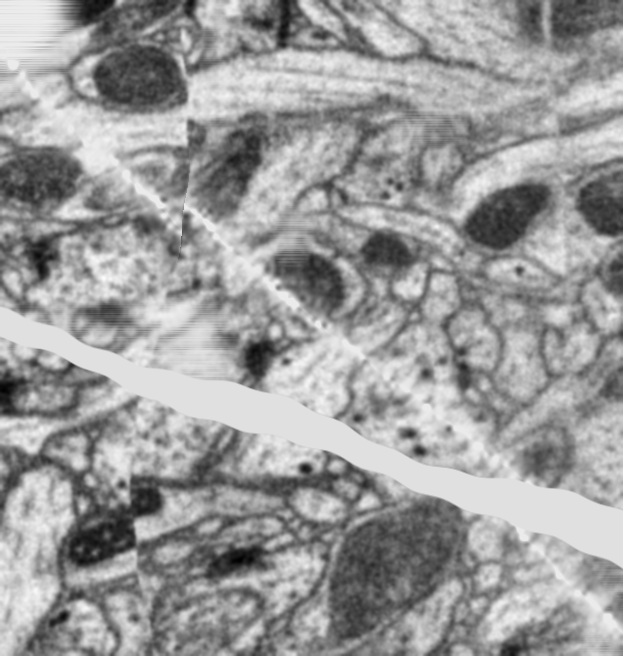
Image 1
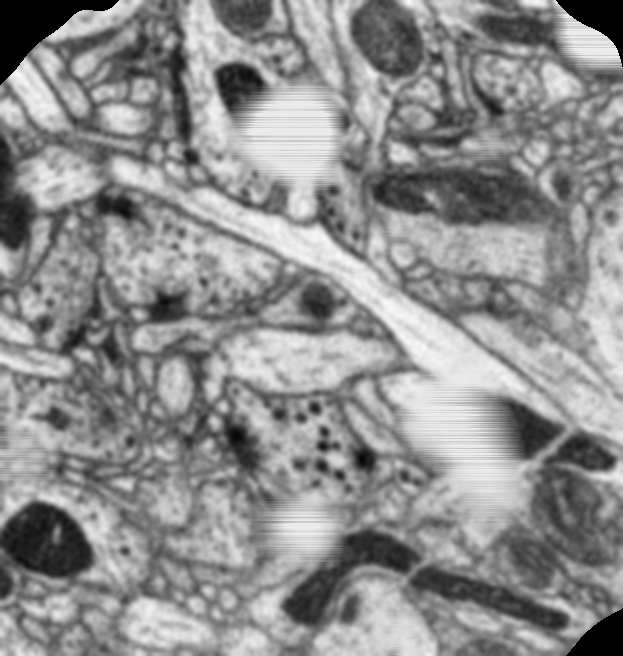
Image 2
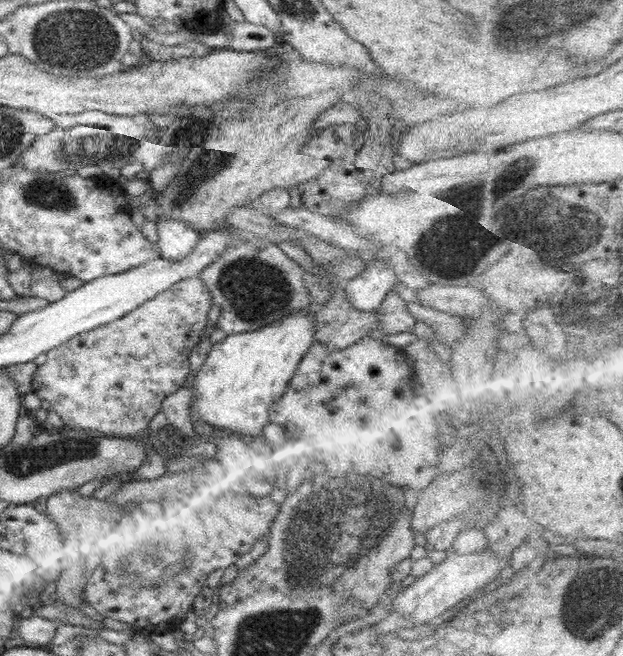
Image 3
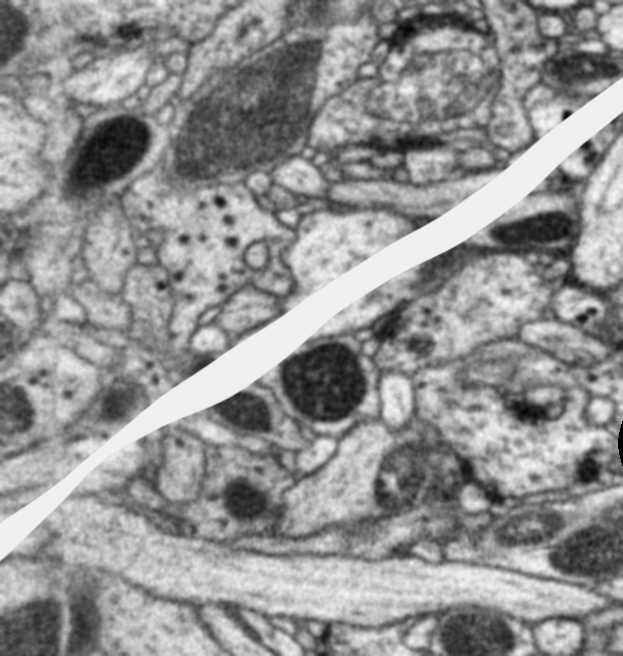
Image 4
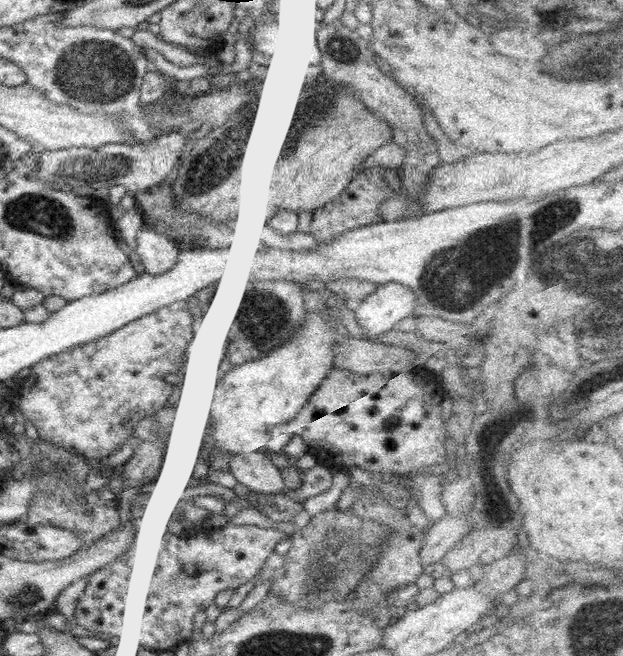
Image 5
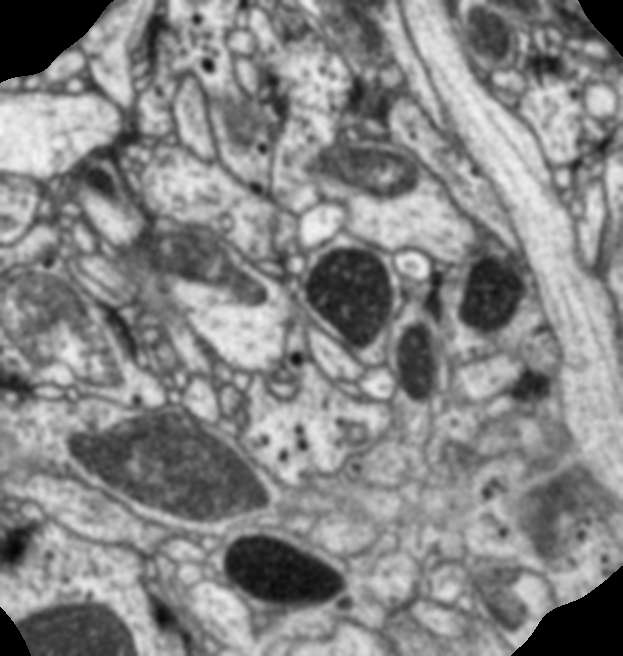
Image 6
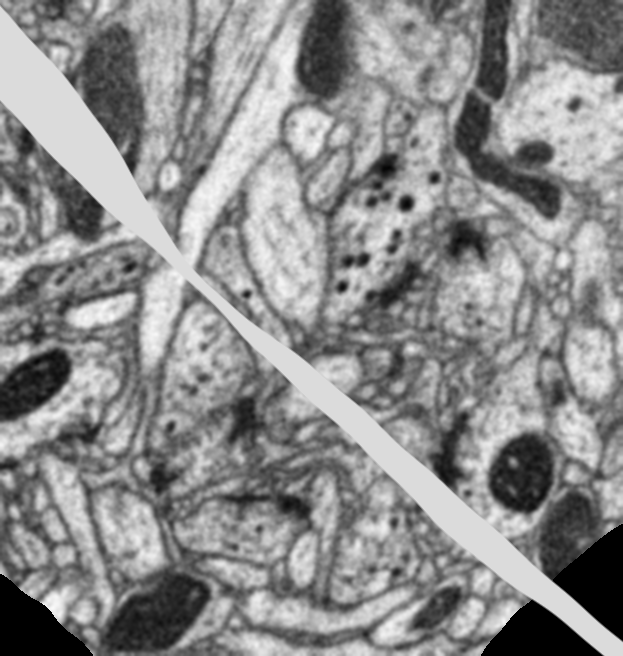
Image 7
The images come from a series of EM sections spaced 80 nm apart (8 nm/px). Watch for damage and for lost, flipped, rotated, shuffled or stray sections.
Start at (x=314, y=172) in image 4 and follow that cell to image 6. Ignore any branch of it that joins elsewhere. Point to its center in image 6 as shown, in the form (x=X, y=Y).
(x=199, y=398)

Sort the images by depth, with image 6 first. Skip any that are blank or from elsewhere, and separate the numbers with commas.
6, 4, 1, 3, 5, 2, 7

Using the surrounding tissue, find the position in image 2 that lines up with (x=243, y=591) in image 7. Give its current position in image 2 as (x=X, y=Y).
(x=5, y=274)

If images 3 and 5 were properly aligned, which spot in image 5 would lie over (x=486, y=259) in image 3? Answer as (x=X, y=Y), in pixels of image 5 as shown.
(x=491, y=292)

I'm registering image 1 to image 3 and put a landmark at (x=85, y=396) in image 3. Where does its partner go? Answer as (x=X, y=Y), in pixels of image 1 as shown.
(x=141, y=445)

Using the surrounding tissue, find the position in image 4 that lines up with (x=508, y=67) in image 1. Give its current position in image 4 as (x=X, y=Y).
(x=105, y=583)

